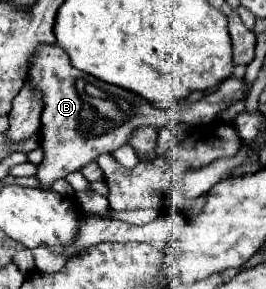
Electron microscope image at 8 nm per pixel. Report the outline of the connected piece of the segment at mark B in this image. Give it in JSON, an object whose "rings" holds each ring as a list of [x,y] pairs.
{"rings":[[[43,43],[35,49],[29,61],[25,83],[31,85],[31,89],[35,89],[35,93],[39,93],[39,99],[43,101],[39,139],[45,157],[37,171],[43,189],[49,189],[57,179],[67,177],[73,171],[81,171],[101,153],[113,153],[115,149],[127,145],[131,133],[141,125],[151,125],[155,129],[161,129],[173,121],[207,125],[217,113],[225,111],[247,93],[247,85],[241,79],[229,77],[217,87],[217,91],[199,101],[183,99],[171,109],[159,109],[133,91],[119,89],[97,79],[91,85],[91,81],[87,81],[87,75],[79,73],[79,69],[69,63],[65,51],[59,45],[49,43]]]}

